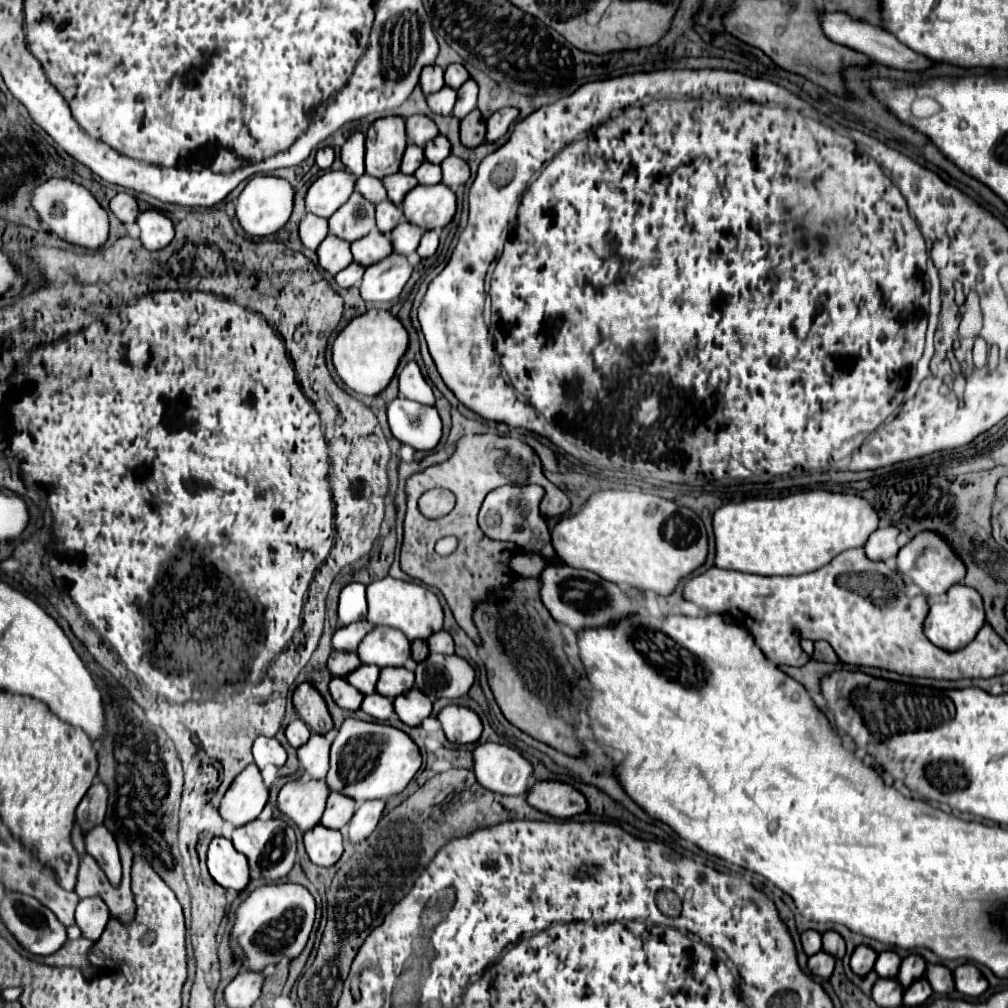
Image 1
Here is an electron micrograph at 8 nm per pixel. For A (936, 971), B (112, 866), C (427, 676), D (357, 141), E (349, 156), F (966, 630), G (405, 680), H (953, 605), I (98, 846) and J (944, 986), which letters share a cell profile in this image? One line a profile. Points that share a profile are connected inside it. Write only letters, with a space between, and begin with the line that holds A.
A J
B I
C
D E
F H
G

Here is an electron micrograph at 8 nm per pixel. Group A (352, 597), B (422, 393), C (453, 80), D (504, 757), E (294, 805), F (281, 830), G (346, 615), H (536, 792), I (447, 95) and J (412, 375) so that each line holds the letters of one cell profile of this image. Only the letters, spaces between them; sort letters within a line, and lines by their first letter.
A G
B J
C
D
E
F
H
I

